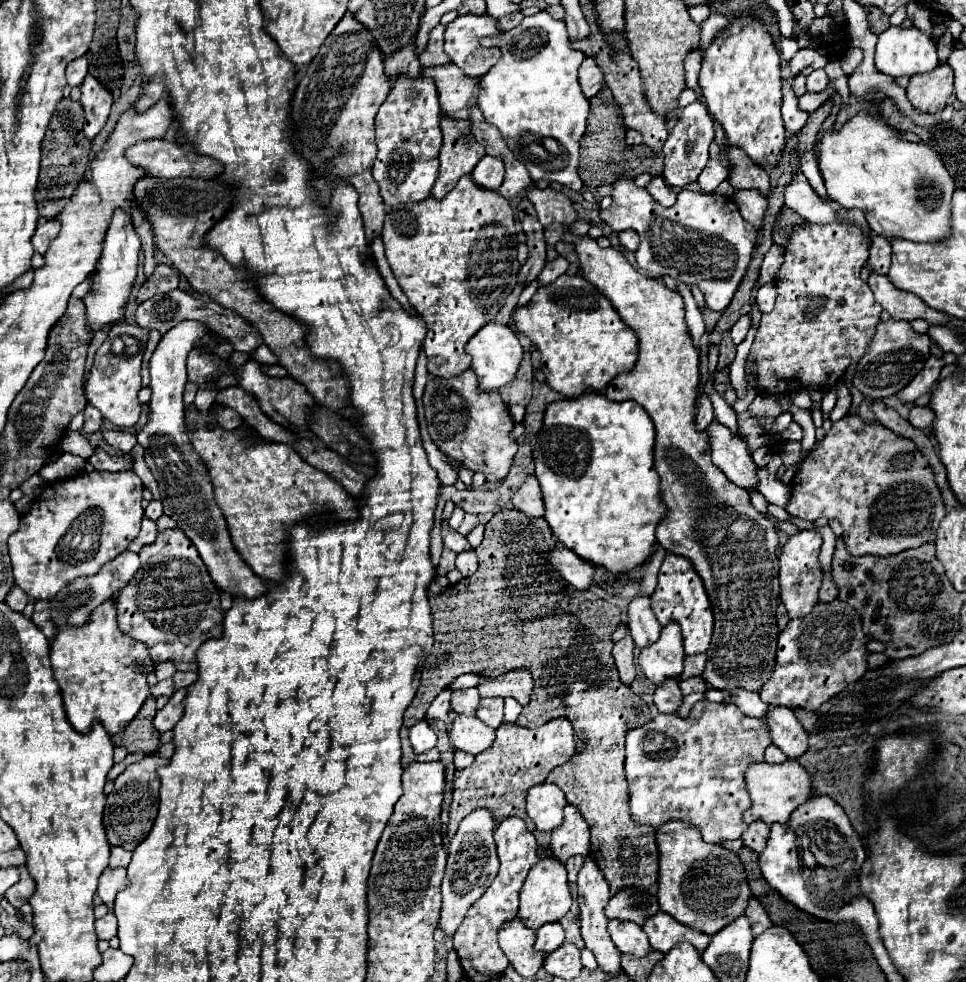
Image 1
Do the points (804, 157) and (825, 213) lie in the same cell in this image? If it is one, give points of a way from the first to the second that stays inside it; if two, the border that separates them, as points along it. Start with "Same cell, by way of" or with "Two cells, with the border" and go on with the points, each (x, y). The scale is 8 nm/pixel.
Two cells, with the border (798, 169), (807, 177), (809, 184), (811, 184), (819, 196), (827, 197)

